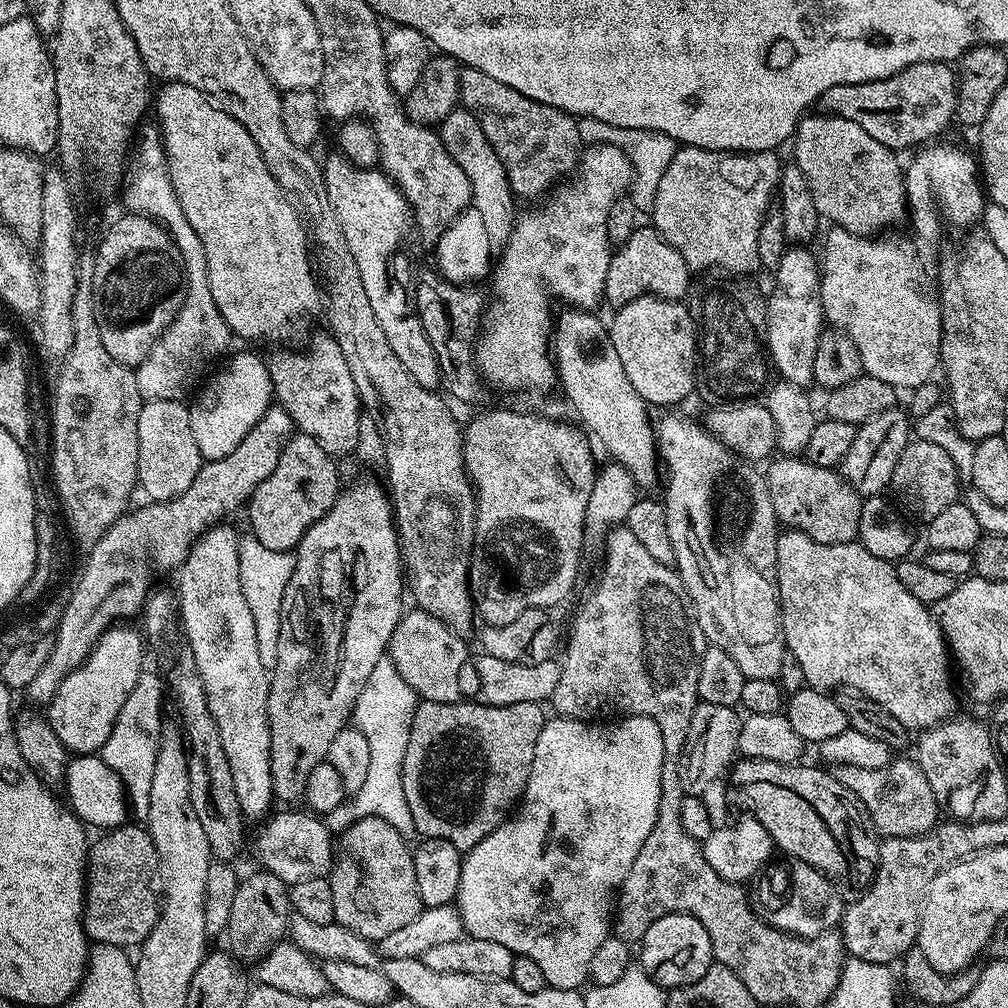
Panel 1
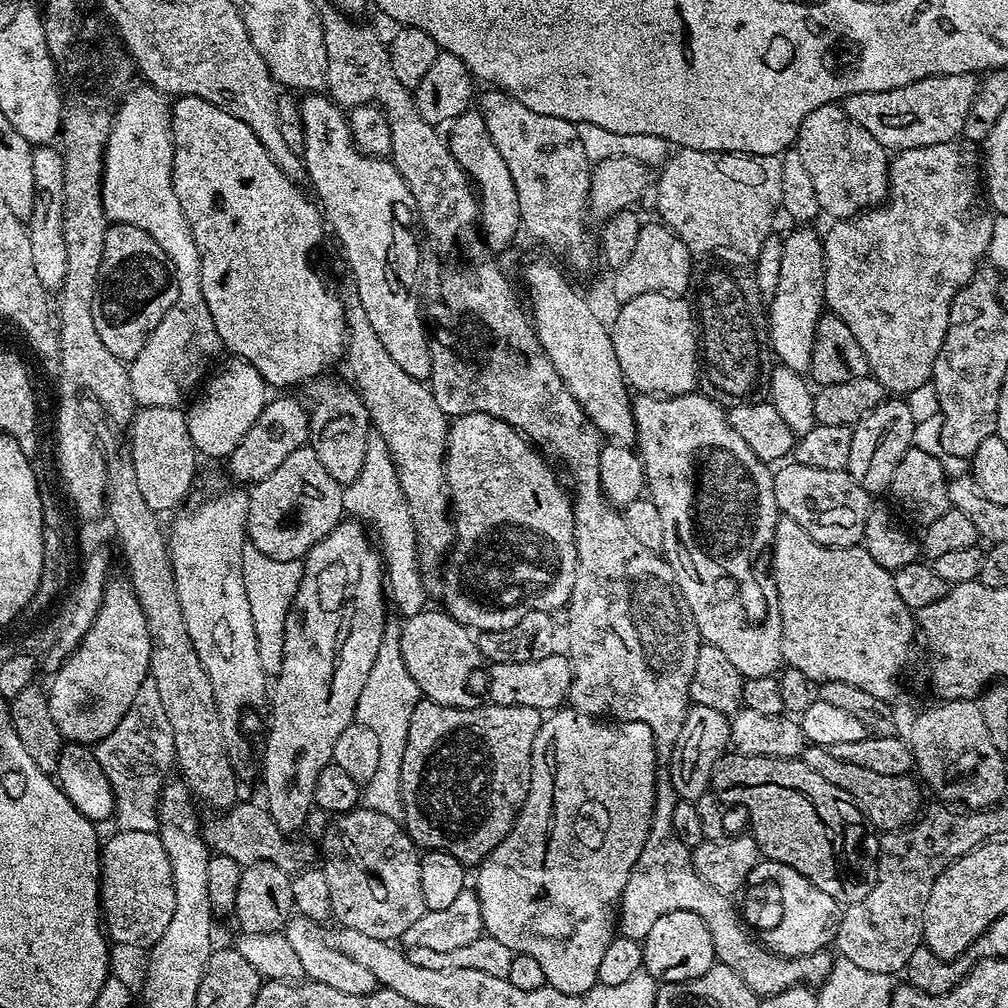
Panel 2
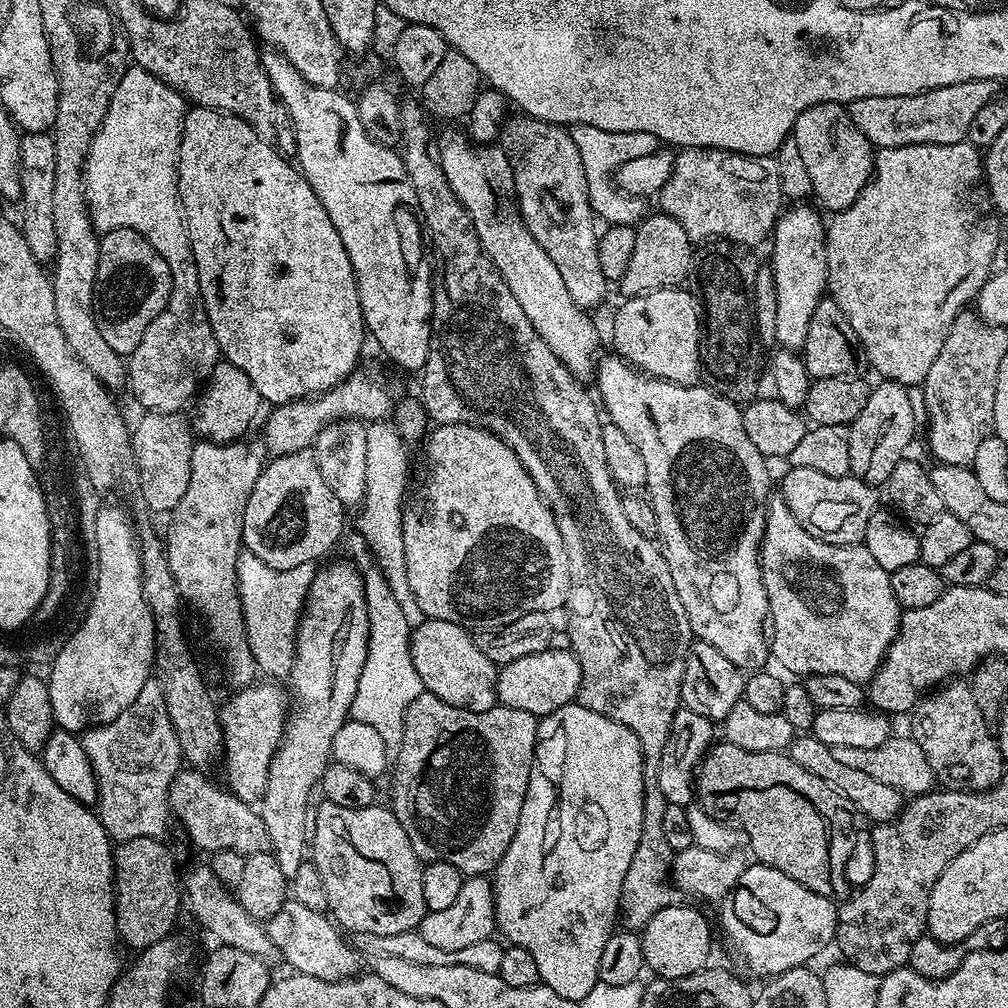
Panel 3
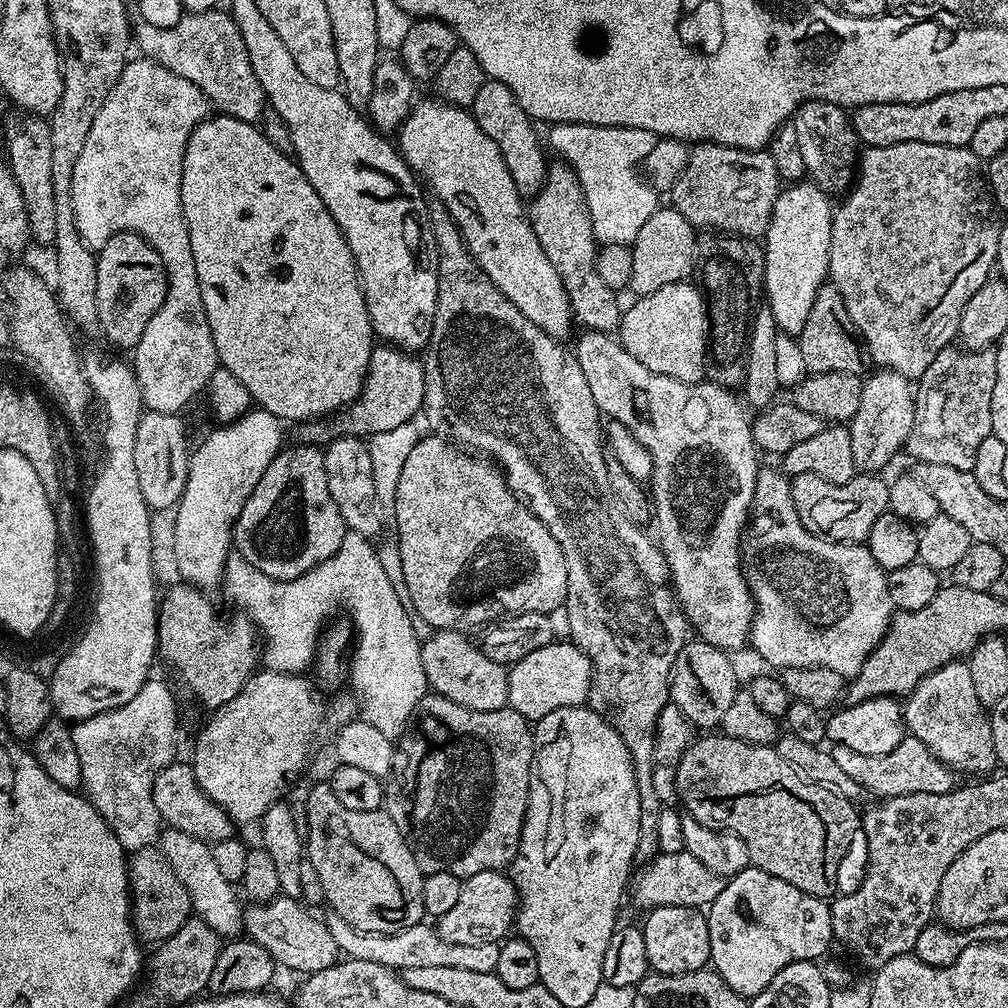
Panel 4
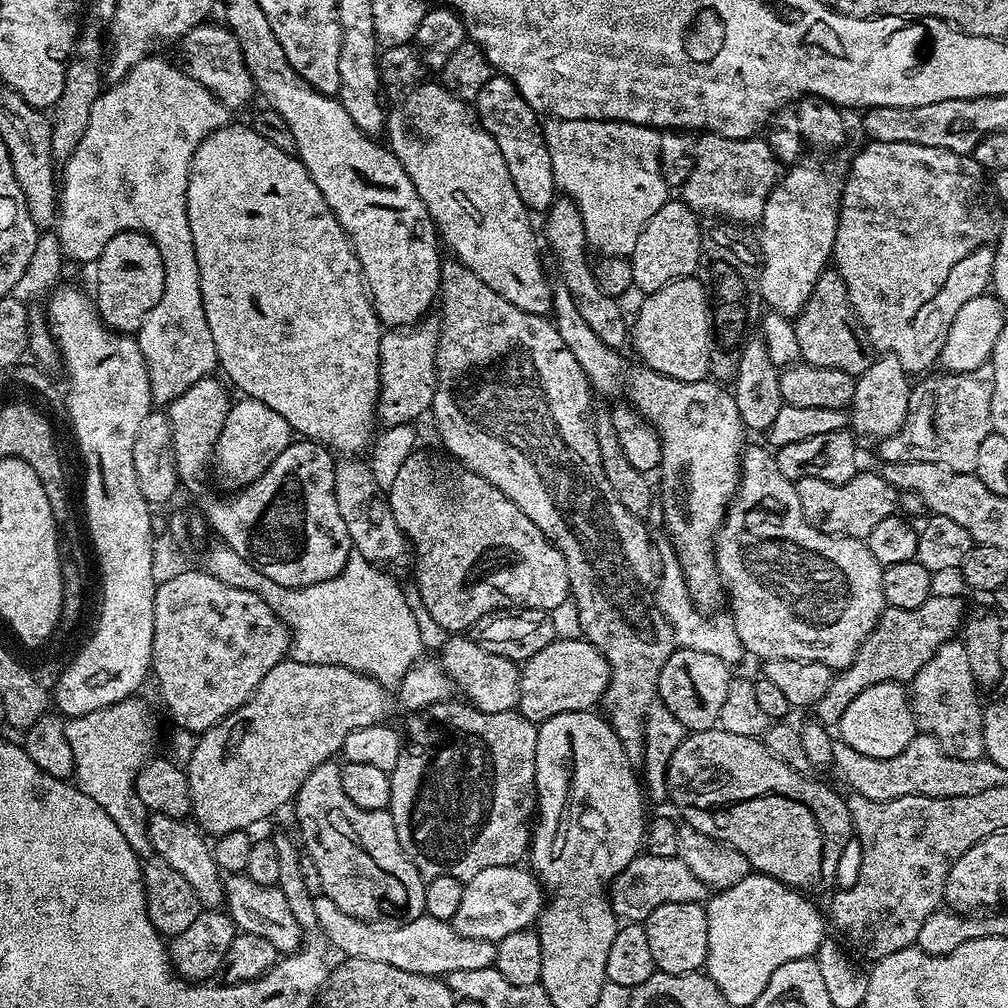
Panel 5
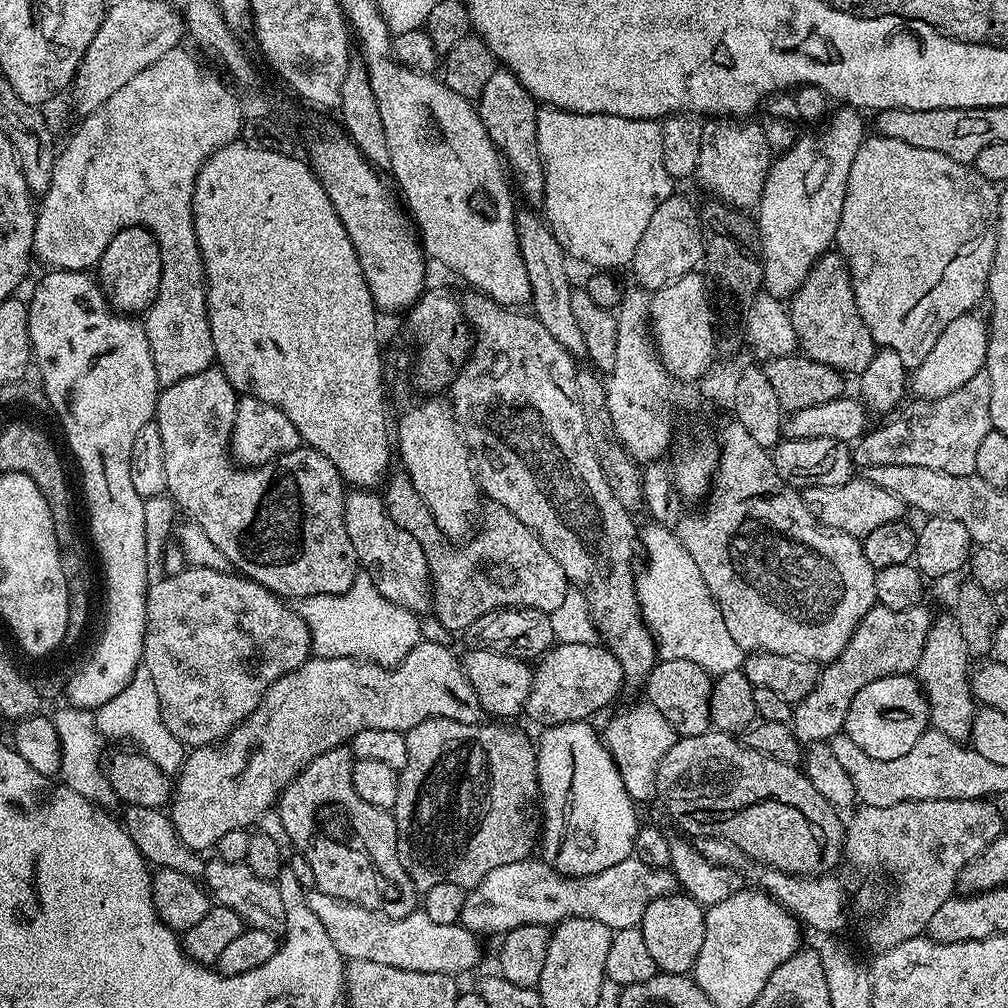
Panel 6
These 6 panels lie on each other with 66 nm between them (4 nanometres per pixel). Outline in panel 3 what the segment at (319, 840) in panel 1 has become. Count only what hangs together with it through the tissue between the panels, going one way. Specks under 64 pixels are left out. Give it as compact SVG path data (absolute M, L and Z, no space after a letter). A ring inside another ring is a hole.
M191 766L179 771L170 782L168 806L173 817L180 819L192 844L205 854L234 850L244 857L269 851L266 826L255 807L242 803L231 792L204 778L205 773Z

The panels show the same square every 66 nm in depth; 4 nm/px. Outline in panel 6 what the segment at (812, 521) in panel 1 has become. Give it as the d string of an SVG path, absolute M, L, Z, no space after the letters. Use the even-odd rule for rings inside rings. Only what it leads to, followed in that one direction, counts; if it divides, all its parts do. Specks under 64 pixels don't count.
M853 478L838 486L805 488L802 495L808 509L823 527L857 538L870 535L874 530L878 530L878 526L886 526L886 522L904 520L906 516L906 505L902 498L882 490L882 486L874 486L874 482L866 478Z

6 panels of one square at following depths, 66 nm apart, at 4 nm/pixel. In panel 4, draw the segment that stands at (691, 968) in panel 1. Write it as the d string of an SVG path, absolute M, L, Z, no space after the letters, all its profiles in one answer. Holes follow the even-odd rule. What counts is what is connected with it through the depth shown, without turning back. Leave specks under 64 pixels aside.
M662 906L653 908L642 921L646 938L646 958L649 969L661 976L690 974L701 971L711 961L710 930L703 911L686 906Z

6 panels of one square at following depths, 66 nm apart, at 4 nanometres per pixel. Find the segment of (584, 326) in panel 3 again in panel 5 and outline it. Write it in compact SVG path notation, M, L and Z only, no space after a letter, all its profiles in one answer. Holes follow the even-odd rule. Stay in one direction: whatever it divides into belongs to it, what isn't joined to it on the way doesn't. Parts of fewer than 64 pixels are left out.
M439 82L419 84L405 91L404 101L387 113L387 147L391 148L398 162L402 162L402 170L410 174L410 182L414 182L414 190L418 190L443 247L448 247L455 259L478 274L490 290L502 294L506 302L518 306L518 310L548 316L552 310L552 284L544 273L544 264L536 249L533 217L522 198L518 198L518 190L514 190L514 178L510 178L510 169L506 166L506 158L502 158L502 150L498 150L498 142L486 134L469 101L450 94Z

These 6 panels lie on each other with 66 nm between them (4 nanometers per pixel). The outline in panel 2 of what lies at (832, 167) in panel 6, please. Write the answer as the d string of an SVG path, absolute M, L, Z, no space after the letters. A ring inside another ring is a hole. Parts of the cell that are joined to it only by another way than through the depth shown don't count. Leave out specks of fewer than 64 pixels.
M796 226L792 233L783 237L782 266L778 273L778 290L767 305L768 338L772 355L783 367L804 374L808 372L810 358L814 350L814 330L818 326L824 303L824 242L821 233L812 226Z

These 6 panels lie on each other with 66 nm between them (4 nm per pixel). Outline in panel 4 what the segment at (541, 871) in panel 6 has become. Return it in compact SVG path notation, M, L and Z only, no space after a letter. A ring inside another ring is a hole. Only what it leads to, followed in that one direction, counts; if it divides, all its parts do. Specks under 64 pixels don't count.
M675 852L674 854L660 854L647 861L644 868L635 873L630 880L630 896L638 907L643 910L670 906L686 906L697 910L707 909L709 904L722 894L725 877L714 874L714 870L706 870L698 858L689 852ZM500 870L474 874L463 881L458 902L447 914L438 917L434 927L446 942L455 942L457 946L482 946L482 942L494 944L509 935L517 907L518 893L511 875Z

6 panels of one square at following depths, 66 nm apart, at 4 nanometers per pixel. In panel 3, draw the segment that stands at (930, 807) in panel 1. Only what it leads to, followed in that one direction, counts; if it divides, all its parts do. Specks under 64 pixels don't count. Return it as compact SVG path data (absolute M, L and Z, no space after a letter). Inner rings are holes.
M811 734L797 735L786 754L791 760L798 762L798 766L802 766L802 770L827 780L829 784L835 786L844 795L845 801L861 817L864 815L866 819L872 820L873 825L893 820L906 803L905 797L898 790L894 790L894 786L886 786L882 782L878 782L878 778L870 778L870 774L862 774L862 770L853 770L843 762L838 762L838 758L834 758L832 749L827 748L822 742L818 742L818 738L814 738Z

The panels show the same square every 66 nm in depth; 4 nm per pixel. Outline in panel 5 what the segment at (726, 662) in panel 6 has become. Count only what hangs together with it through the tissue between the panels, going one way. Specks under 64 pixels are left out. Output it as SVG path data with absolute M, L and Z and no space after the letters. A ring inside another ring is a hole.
M669 539L657 541L657 553L661 561L661 577L654 590L656 605L659 611L668 620L673 631L676 633L677 643L683 647L701 650L713 654L716 658L722 658L730 666L744 658L745 650L741 646L741 639L734 630L731 617L723 612L714 612L706 615L690 598L689 588L686 586L685 576L682 574L681 564L677 560ZM706 616L711 616L710 618Z

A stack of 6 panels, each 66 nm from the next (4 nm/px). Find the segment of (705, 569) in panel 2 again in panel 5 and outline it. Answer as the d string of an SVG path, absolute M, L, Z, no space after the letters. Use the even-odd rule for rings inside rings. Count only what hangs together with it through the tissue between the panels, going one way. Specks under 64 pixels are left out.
M563 282L552 284L551 319L554 321L558 334L562 334L562 342L570 349L570 354L578 358L578 366L586 374L593 393L604 396L620 396L648 425L658 434L662 446L662 458L658 469L660 488L658 484L658 508L664 511L664 524L668 527L667 535L681 564L690 598L701 610L716 610L726 600L724 584L720 580L720 572L716 569L716 533L724 525L724 515L728 513L728 505L736 494L740 484L740 457L744 455L746 427L735 405L733 393L727 387L709 378L698 382L682 382L669 376L658 374L652 368L637 366L631 372L621 353L614 348L608 348L590 326L578 314L574 306L574 298L570 298L570 290L566 290Z

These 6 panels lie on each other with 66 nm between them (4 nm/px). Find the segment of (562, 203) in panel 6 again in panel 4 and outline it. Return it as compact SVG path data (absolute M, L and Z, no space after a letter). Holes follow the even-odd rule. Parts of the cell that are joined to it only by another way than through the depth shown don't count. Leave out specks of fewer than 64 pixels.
M554 124L547 131L546 140L550 148L552 143L553 150L560 155L557 157L576 171L576 177L584 191L586 206L595 209L596 200L604 196L604 212L596 210L592 214L593 236L600 244L631 246L636 240L638 230L646 226L646 218L655 214L658 204L657 201L652 200L636 200L635 194L628 188L638 187L640 180L642 184L642 176L638 169L646 154L654 150L658 137L650 130L641 128L594 126L593 124ZM619 164L624 164L624 176L616 176L615 168Z

